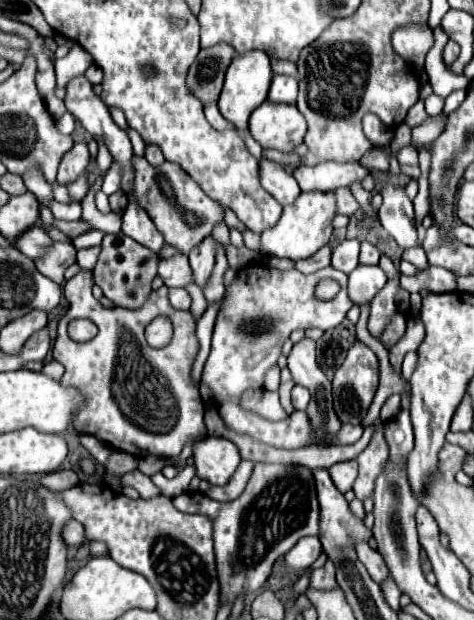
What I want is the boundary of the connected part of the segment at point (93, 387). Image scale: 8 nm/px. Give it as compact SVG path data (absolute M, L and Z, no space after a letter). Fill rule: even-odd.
M85 269L65 283L63 293L69 301L69 311L59 321L53 345L53 357L65 367L61 381L79 387L87 395L87 405L75 417L75 429L135 457L179 457L189 437L205 435L203 401L191 383L191 365L199 349L193 315L171 307L165 285L151 291L147 303L137 309L105 309L91 295L91 287L93 275ZM159 315L171 319L173 341L161 349L153 349L145 341L145 327ZM77 317L89 317L99 327L99 333L87 343L77 343L67 337L67 323ZM161 391L167 391L167 397L175 401L177 415L173 415L171 421L171 413L163 407L165 395Z

